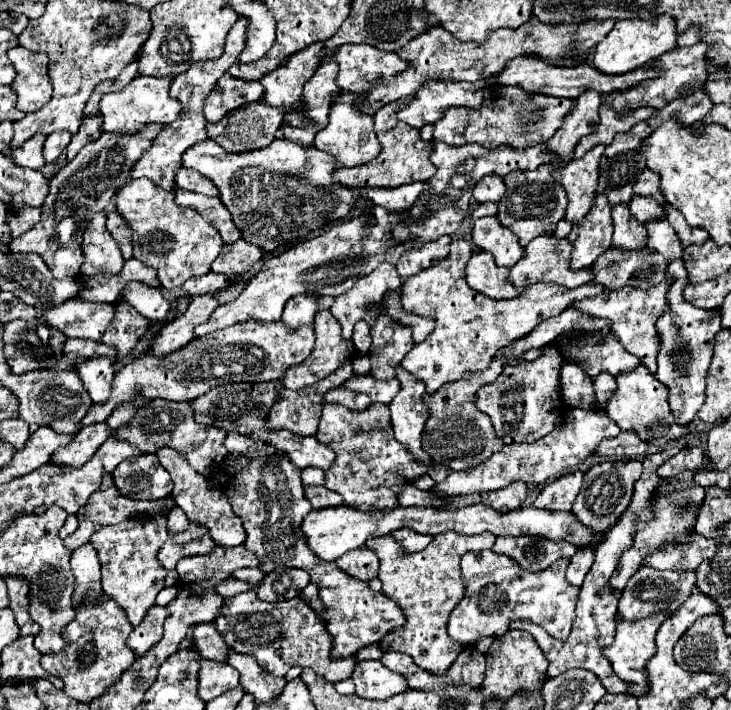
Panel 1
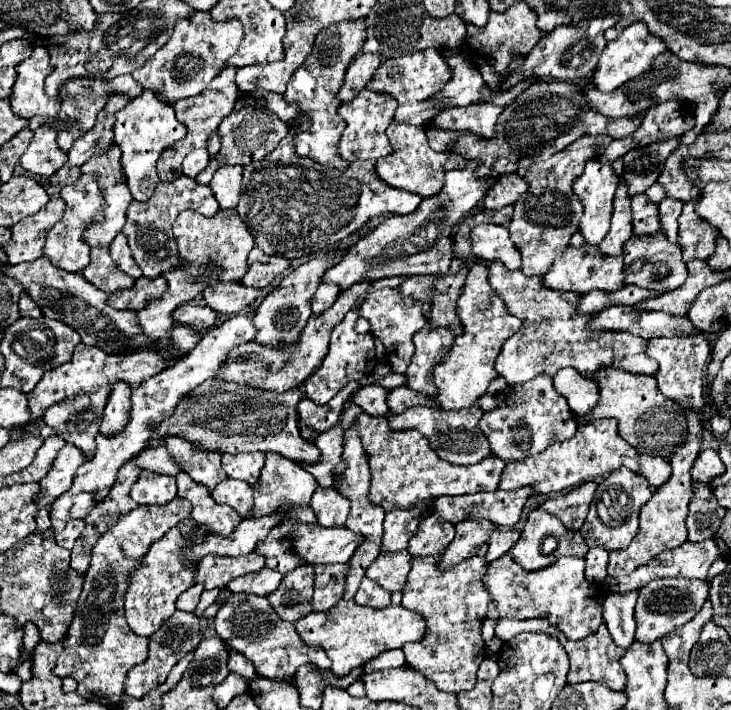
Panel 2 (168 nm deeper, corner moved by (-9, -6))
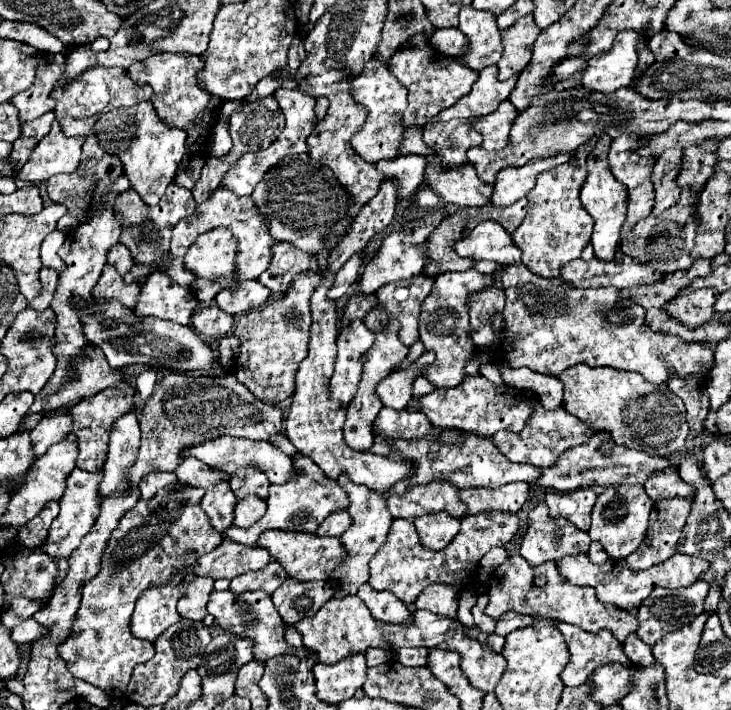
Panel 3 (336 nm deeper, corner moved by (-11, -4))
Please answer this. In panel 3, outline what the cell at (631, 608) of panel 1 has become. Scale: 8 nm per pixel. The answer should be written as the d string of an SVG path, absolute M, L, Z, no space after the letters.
M696 581L696 583L692 583L688 587L680 587L680 589L670 589L670 587L652 589L652 593L638 607L638 613L636 613L636 619L638 619L636 635L644 643L654 645L664 633L672 633L672 631L688 625L696 615L700 615L704 611L704 599L708 595L708 587L710 585L706 581Z

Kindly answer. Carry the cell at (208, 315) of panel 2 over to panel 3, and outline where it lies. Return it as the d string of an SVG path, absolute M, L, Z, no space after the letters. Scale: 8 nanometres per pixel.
M210 305L210 307L196 309L192 313L192 327L194 327L194 331L198 331L198 333L202 333L206 337L218 339L218 337L224 337L226 333L232 331L234 317L224 313L216 305Z

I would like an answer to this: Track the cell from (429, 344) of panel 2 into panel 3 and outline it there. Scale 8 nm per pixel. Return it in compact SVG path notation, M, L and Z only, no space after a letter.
M474 269L462 271L462 273L440 273L434 281L432 293L428 295L428 301L424 301L422 313L420 313L420 341L424 343L426 351L432 351L436 355L436 361L426 365L422 369L422 375L434 385L434 387L456 387L460 385L464 373L464 361L468 361L468 353L472 353L472 339L468 335L468 309L464 309L464 297L468 293L478 293L480 289L492 285L490 275L482 275Z

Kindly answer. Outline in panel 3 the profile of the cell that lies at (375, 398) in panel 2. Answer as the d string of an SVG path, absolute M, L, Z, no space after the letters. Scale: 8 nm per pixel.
M422 353L418 361L414 361L406 371L394 371L384 377L376 385L376 395L380 397L384 407L390 409L406 409L408 401L412 399L412 377L420 375L420 365L430 365L432 353Z

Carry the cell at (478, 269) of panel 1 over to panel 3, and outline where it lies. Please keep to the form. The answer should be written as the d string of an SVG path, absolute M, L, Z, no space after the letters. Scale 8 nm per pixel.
M524 263L504 265L500 281L506 293L506 307L502 311L506 319L504 337L504 361L508 367L528 367L544 375L560 375L564 369L588 363L590 367L616 367L624 371L636 371L650 383L666 383L668 367L680 377L684 375L708 375L714 363L714 353L704 343L686 343L678 337L656 333L644 325L644 309L630 299L622 299L616 287L600 289L576 289L560 279L544 279L526 269Z

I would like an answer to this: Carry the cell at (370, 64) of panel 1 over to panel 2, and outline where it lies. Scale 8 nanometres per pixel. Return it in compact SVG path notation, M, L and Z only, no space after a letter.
M434 49L416 51L410 55L402 55L396 59L388 59L372 77L372 81L366 85L370 91L388 93L392 95L400 105L406 101L428 101L436 93L442 91L442 87L452 79L452 71L442 59L442 55Z

